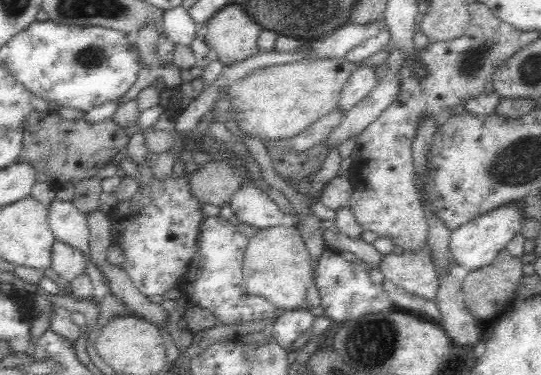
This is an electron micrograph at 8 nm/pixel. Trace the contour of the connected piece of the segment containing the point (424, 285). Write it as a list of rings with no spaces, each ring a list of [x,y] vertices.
[[[427,246],[416,253],[405,251],[400,255],[383,255],[378,269],[384,279],[406,292],[427,300],[434,300],[437,295],[439,279]]]

